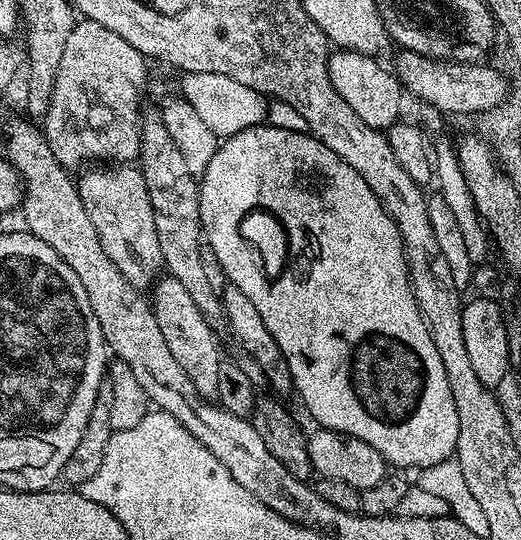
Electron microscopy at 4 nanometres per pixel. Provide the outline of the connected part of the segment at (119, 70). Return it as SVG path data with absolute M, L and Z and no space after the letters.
M80 19L76 23L75 28L69 34L69 38L65 38L65 50L61 53L61 62L57 66L57 78L53 82L53 94L49 102L49 110L46 116L41 120L41 131L43 137L49 142L49 150L53 150L53 154L57 158L57 162L68 170L75 170L78 164L86 165L88 162L119 162L123 154L119 151L119 142L113 138L114 134L123 134L129 136L136 128L141 126L139 119L139 99L143 96L143 83L147 80L147 64L148 61L137 50L133 50L133 46L129 46L129 42L125 42L125 38L121 38L117 34L113 34L113 30L105 30L105 26L101 26L101 22L93 22L92 20Z

